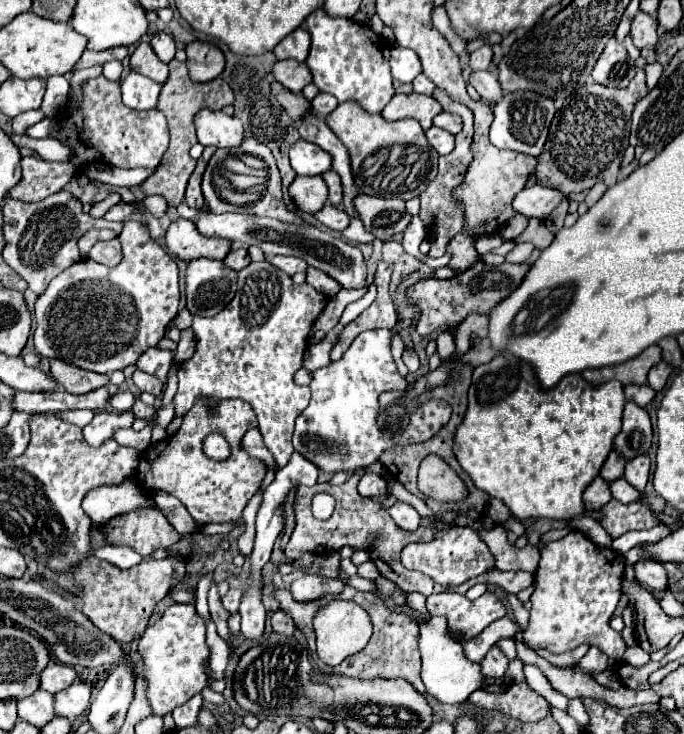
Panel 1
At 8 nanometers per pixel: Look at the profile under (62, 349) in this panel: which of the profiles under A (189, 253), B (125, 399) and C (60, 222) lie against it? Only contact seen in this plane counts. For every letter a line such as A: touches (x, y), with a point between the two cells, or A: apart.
A: touches (170, 252)
B: apart
C: touches (58, 275)

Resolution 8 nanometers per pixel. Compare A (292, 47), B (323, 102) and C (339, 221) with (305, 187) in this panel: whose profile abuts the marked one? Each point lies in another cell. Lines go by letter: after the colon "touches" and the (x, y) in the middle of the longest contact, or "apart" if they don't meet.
A: apart
B: apart
C: touches (322, 207)

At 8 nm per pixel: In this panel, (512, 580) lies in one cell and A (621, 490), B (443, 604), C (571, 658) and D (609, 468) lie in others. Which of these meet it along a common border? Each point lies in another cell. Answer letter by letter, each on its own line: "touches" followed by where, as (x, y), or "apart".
A: apart
B: touches (456, 593)
C: apart
D: apart

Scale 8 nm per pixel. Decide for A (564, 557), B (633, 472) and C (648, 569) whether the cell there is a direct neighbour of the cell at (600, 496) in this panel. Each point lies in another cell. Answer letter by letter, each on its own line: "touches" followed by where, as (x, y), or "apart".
A: apart
B: apart
C: apart

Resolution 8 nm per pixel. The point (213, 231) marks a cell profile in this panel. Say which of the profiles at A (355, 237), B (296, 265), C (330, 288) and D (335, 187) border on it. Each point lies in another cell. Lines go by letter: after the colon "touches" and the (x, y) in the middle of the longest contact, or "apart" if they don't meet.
A: touches (351, 242)
B: touches (291, 255)
C: touches (328, 275)
D: apart

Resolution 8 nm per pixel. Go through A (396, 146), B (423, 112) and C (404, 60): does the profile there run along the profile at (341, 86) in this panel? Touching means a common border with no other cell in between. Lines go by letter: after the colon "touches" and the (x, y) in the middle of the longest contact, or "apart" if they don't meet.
A: touches (360, 106)
B: touches (387, 103)
C: touches (389, 63)

